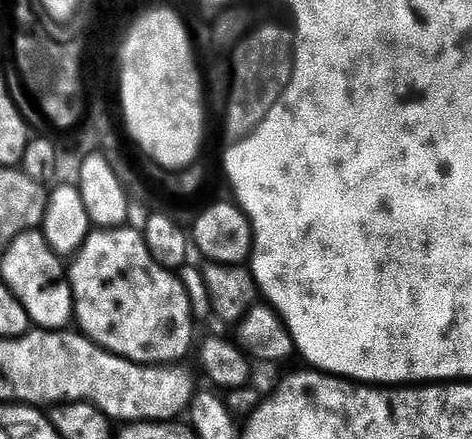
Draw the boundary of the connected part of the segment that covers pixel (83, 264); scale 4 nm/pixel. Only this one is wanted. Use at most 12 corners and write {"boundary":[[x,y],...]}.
{"boundary":[[94,229],[66,274],[74,319],[132,363],[196,335],[179,274],[143,230]]}

